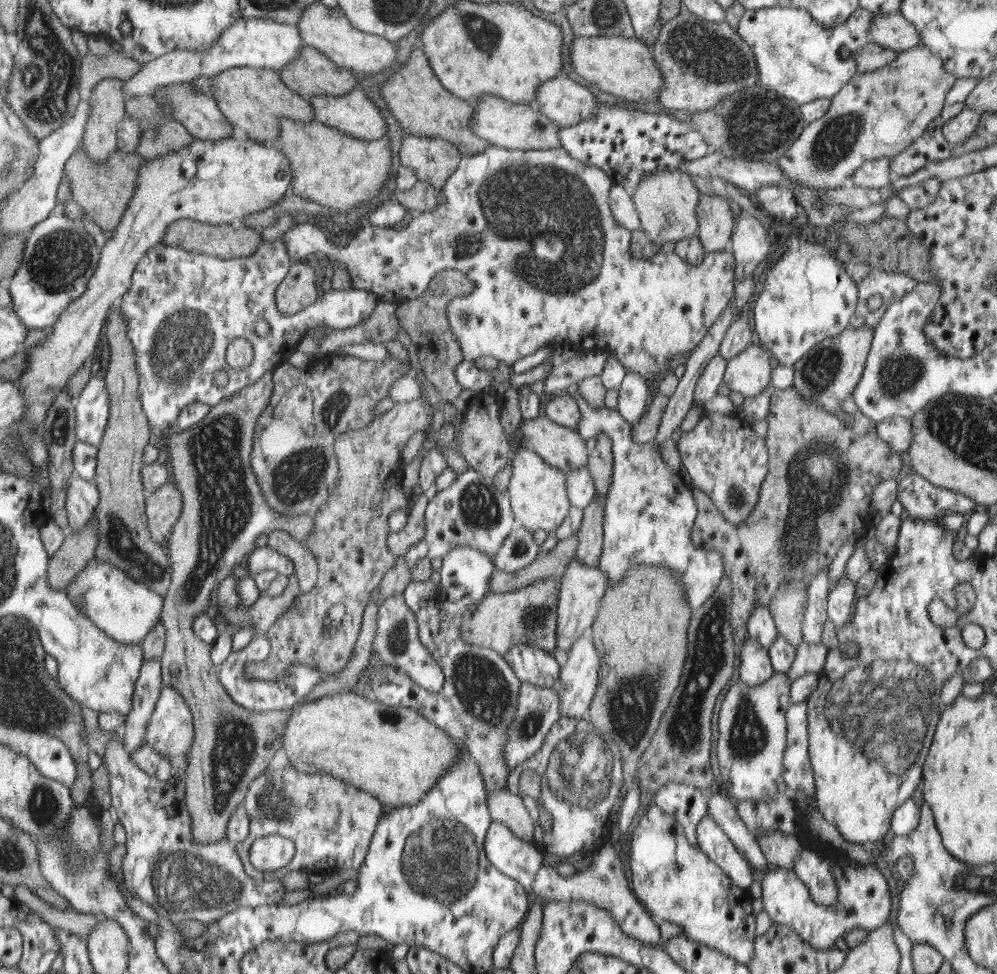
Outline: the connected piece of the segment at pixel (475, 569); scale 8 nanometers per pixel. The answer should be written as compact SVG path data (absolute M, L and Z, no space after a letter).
M464 545L452 547L449 553L443 556L441 567L443 610L450 613L452 618L461 624L463 616L470 613L478 601L492 594L489 590L489 578L494 571L495 564L486 553Z

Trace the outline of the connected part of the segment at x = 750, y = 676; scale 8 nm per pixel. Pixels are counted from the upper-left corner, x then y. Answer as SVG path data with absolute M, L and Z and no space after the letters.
M747 636L741 643L738 676L747 685L766 682L773 673L769 651L752 637Z

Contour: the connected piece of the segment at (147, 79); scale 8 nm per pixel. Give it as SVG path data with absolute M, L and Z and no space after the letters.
M240 18L224 29L220 40L216 40L207 51L191 51L177 48L151 60L131 78L123 83L125 100L137 96L152 96L160 87L172 83L184 83L199 76L215 76L234 67L270 68L276 71L287 67L298 56L304 44L300 30L294 24L280 24L263 18Z

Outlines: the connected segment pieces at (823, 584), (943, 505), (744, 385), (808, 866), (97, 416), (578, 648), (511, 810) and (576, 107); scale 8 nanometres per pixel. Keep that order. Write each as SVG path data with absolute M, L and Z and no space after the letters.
M824 567L810 582L807 605L802 621L803 640L808 644L820 644L824 622L827 619L827 596L830 583L830 568Z
M911 472L897 484L897 500L913 518L935 520L951 512L970 515L977 504L959 492L938 488Z
M748 345L740 354L727 362L727 373L723 382L730 390L745 397L759 395L770 386L770 358L762 346Z
M804 850L793 865L791 874L797 880L802 880L818 904L830 906L837 901L837 888L832 871L830 863L820 853Z
M91 378L75 399L75 435L78 441L99 446L108 418L108 390L102 378Z
M578 638L567 652L568 660L560 671L560 715L585 718L599 686L600 657L593 638Z
M508 789L498 790L488 795L487 807L490 809L492 821L507 825L517 837L534 845L535 825L523 799Z
M567 76L554 77L543 82L536 89L536 96L531 104L538 112L547 115L560 127L578 124L582 119L586 120L599 107L599 103L594 99L594 94L589 89Z

